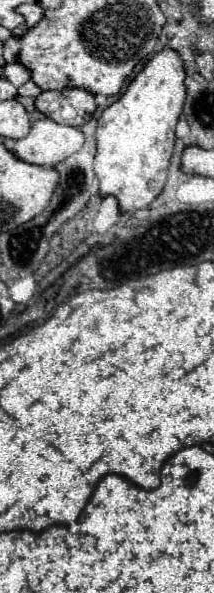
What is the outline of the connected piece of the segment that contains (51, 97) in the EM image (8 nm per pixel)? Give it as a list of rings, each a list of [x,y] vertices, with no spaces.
[[[85,89],[41,91],[35,97],[35,109],[61,125],[79,127],[95,111],[95,99]]]

